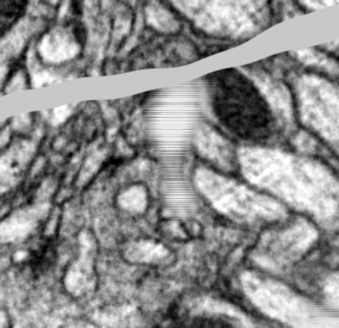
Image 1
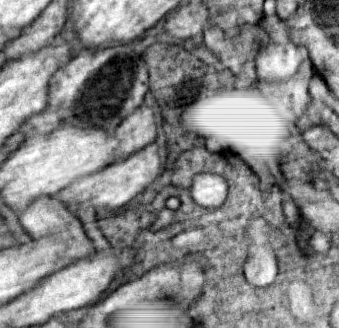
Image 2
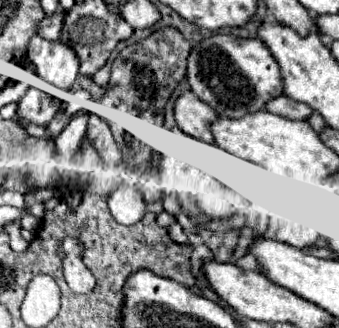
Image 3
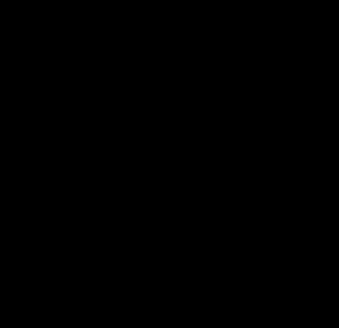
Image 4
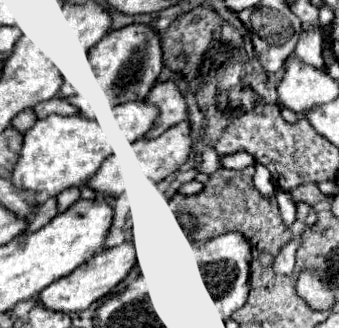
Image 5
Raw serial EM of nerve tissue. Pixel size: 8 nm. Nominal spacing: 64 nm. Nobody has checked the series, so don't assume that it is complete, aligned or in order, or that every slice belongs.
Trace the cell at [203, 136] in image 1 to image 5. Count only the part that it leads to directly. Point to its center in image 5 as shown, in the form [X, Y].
[173, 110]

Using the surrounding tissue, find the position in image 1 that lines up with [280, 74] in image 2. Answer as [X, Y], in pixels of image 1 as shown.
[56, 64]

